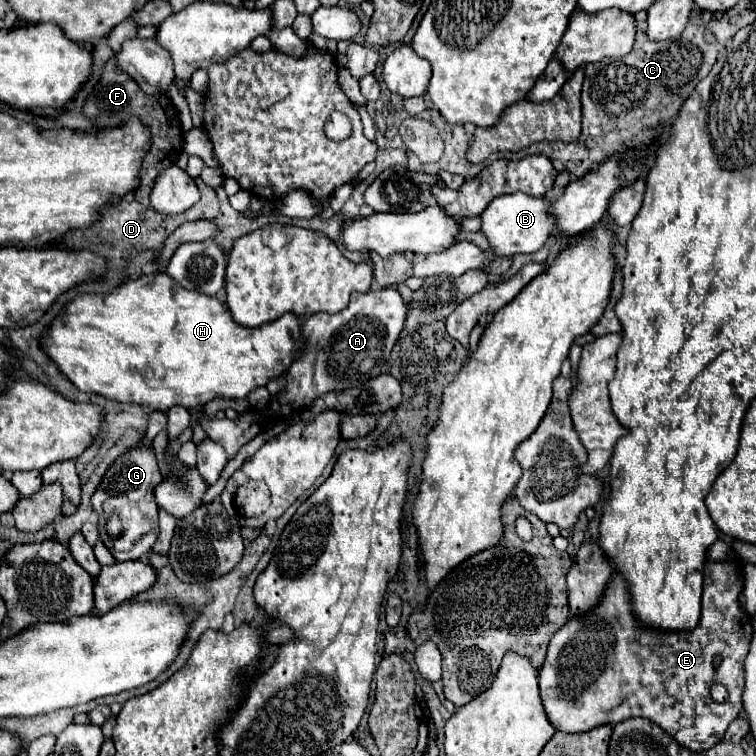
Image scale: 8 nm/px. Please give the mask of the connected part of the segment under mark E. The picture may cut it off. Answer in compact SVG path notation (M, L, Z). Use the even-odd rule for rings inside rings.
M707 561L699 625L693 631L665 633L639 627L631 613L627 585L619 573L613 573L601 603L591 613L569 619L549 643L547 659L539 673L547 719L557 731L583 733L599 725L645 717L653 719L691 751L705 751L717 745L729 723L743 711L743 661L749 653L753 627L751 617L739 603L741 591L743 571L739 561ZM713 683L725 685L729 693L725 703L711 699L709 689Z

